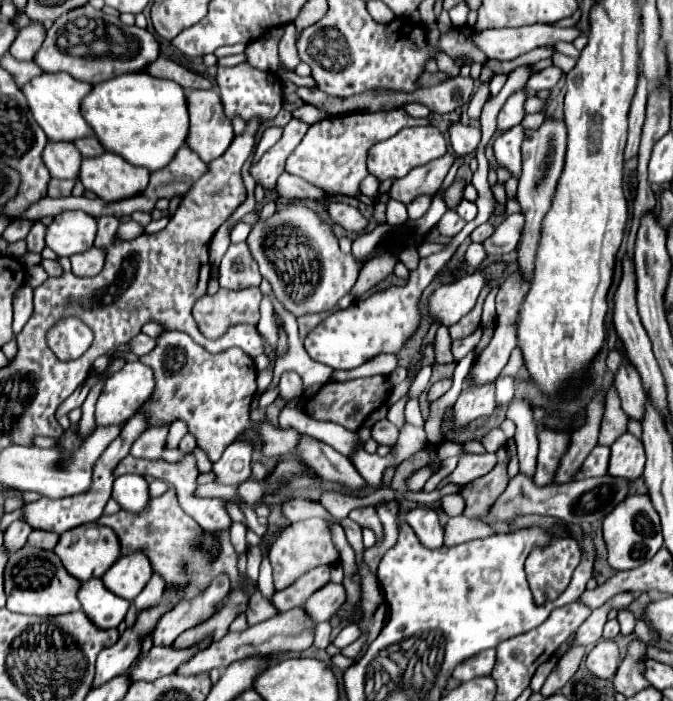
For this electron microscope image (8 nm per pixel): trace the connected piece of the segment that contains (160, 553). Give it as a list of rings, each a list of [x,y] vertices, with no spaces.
[[[172,488],[166,490],[160,498],[152,498],[148,502],[148,508],[140,514],[120,510],[114,516],[100,516],[98,522],[116,532],[116,536],[120,540],[122,554],[144,552],[148,556],[148,560],[152,562],[152,568],[158,574],[162,574],[168,584],[174,582],[174,584],[182,586],[184,600],[192,600],[194,596],[198,596],[210,584],[210,580],[216,578],[216,574],[228,574],[232,580],[232,588],[240,580],[238,568],[236,568],[238,558],[236,558],[236,552],[230,544],[228,532],[220,534],[220,544],[222,544],[220,556],[214,560],[214,564],[208,562],[208,556],[194,548],[194,540],[196,540],[196,536],[202,534],[202,528],[184,510],[180,510],[178,500],[176,500],[176,492]]]

